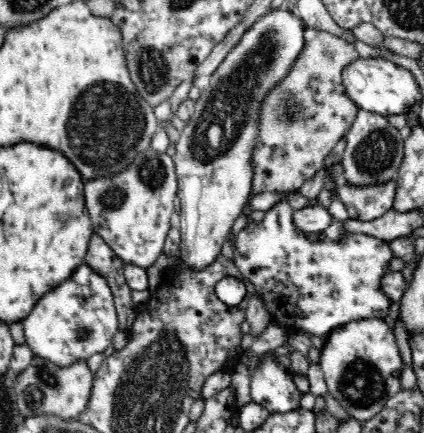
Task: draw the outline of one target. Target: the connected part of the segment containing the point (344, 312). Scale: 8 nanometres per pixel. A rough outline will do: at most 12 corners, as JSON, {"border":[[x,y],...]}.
{"border":[[283,192],[231,256],[290,333],[391,320],[387,241],[313,243]]}

